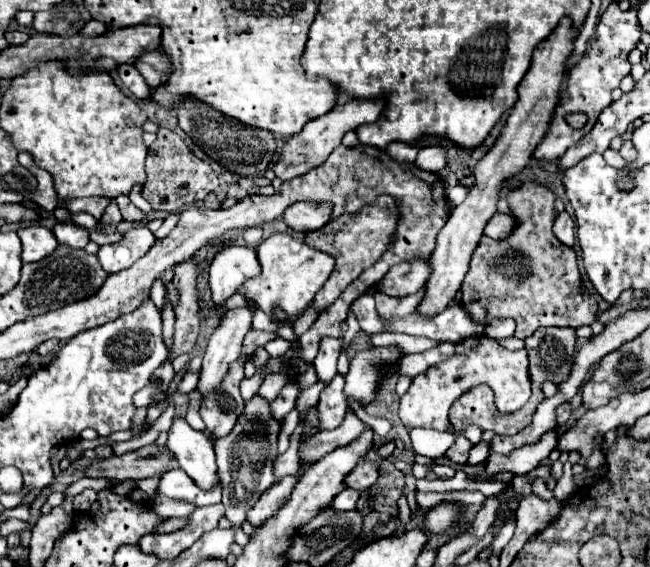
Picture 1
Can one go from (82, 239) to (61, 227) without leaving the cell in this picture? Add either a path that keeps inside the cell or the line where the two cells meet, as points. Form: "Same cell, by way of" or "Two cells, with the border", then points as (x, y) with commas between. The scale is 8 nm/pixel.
Same cell, by way of (70, 235)

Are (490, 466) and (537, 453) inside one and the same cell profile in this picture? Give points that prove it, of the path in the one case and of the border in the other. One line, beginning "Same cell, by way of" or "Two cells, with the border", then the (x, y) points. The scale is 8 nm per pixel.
Same cell, by way of (514, 463)

